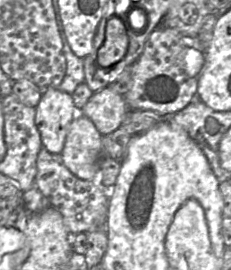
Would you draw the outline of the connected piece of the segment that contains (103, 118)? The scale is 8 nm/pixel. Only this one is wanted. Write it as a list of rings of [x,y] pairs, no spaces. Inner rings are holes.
[[[106,87],[95,92],[80,112],[93,122],[102,136],[105,136],[122,125],[128,109],[124,96]]]

